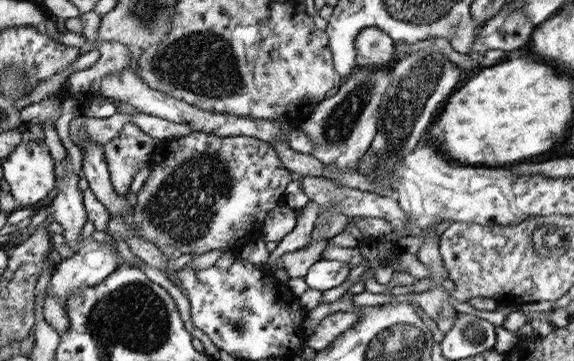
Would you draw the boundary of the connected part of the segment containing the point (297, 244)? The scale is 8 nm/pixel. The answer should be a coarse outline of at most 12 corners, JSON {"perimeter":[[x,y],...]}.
{"perimeter":[[317,208],[296,216],[295,227],[270,253],[280,262],[286,252],[300,250],[311,240]]}

